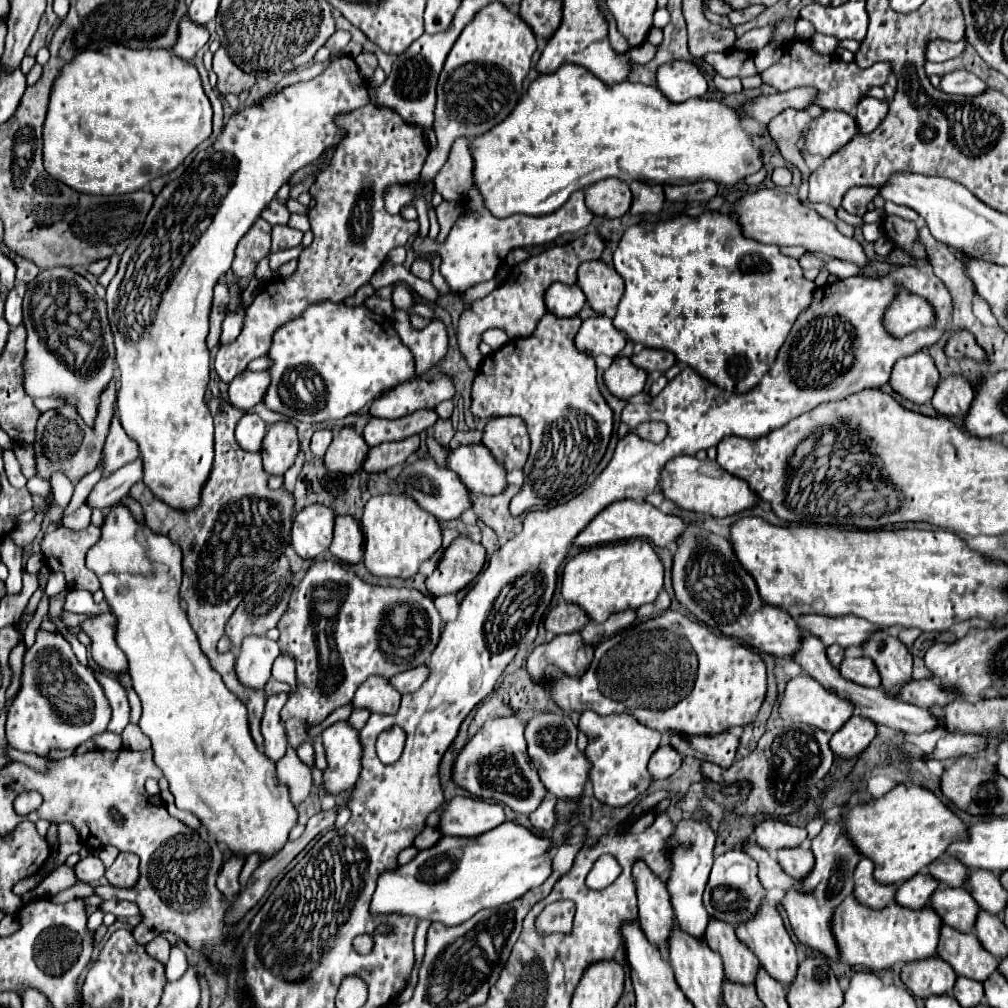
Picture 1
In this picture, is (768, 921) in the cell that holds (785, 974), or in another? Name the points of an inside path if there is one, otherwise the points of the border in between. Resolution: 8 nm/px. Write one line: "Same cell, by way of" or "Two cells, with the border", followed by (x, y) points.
Same cell, by way of (779, 948)

